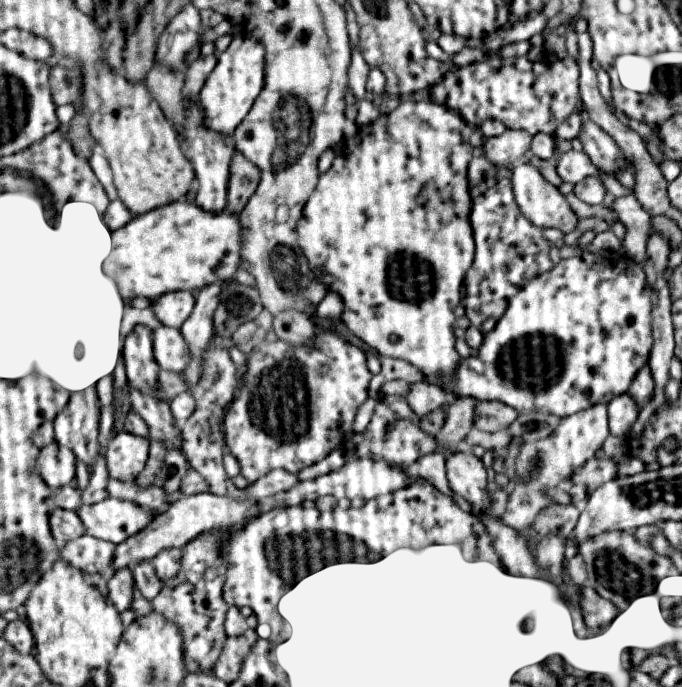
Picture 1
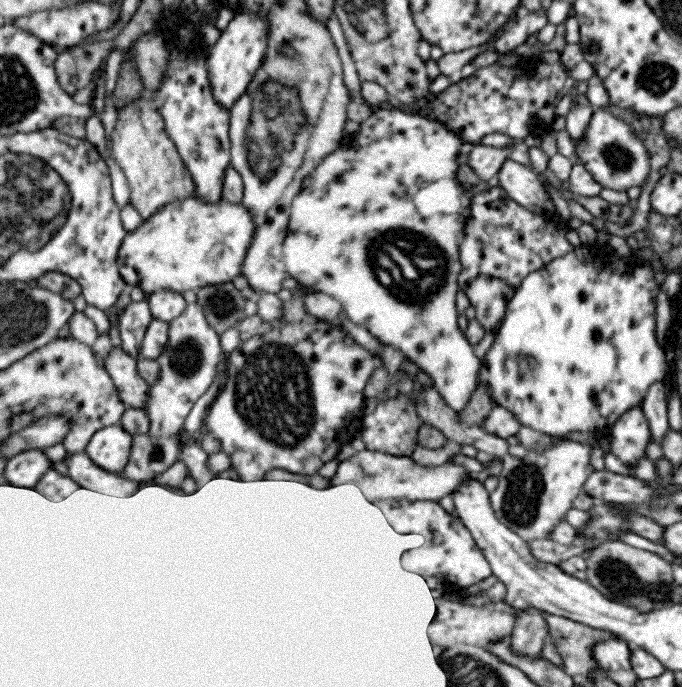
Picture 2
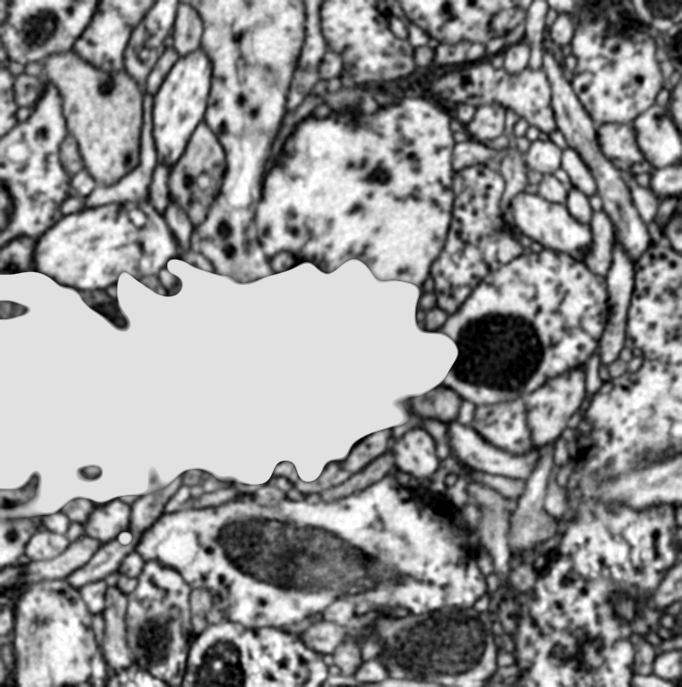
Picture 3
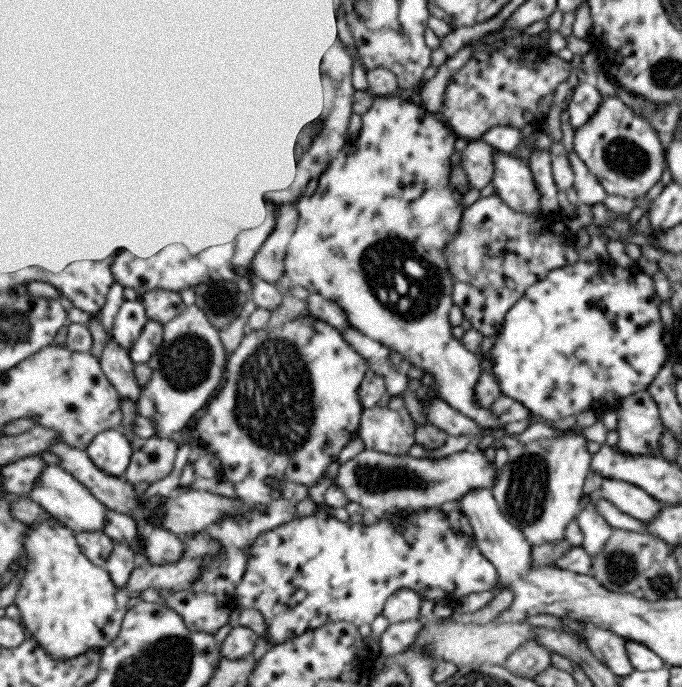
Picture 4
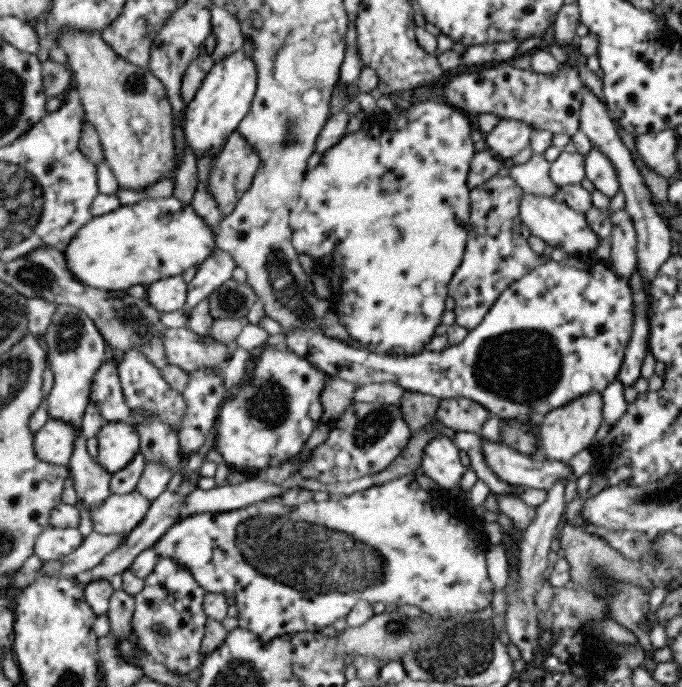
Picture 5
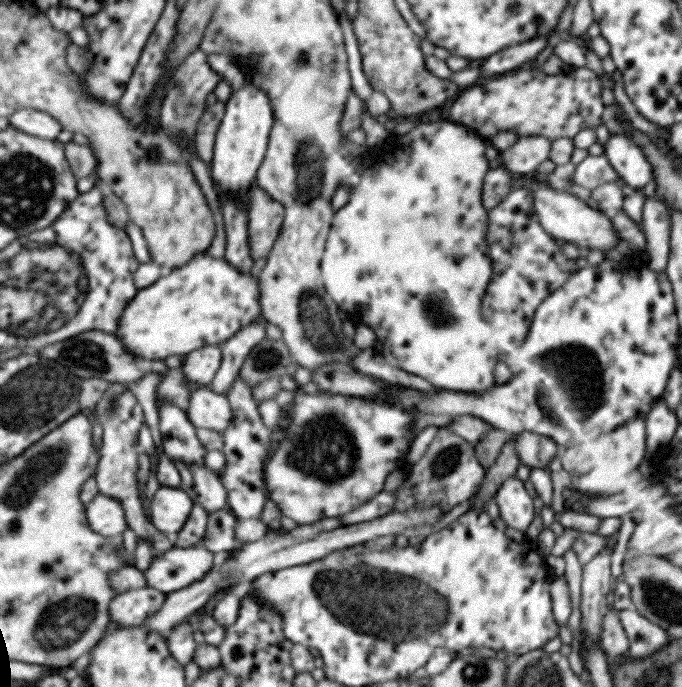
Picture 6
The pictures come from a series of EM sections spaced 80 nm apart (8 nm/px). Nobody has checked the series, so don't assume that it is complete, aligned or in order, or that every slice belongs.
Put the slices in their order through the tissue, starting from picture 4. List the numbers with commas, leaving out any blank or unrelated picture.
4, 2, 1, 6, 5, 3

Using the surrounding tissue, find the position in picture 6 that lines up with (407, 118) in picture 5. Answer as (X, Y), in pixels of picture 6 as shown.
(419, 142)

